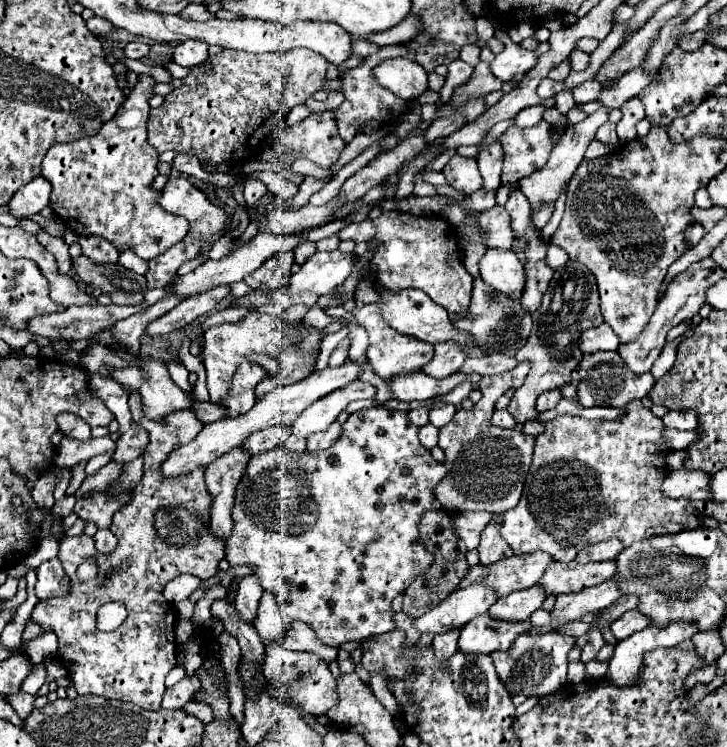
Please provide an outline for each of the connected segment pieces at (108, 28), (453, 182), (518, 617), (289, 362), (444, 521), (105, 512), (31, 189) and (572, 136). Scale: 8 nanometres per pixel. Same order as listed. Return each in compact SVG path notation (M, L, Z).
M95 15L87 21L87 27L89 27L93 33L97 33L97 35L107 35L107 33L113 33L113 31L115 31L115 27L113 27L107 19L95 17Z
M455 155L447 163L443 173L453 189L467 193L467 195L475 193L483 185L483 179L481 179L479 169L477 169L477 159L465 159L465 157Z
M531 587L525 591L515 591L503 599L497 599L489 607L489 615L499 621L525 621L533 611L541 607L547 593L541 587Z
M309 329L305 341L303 341L303 351L283 351L277 357L279 363L279 371L275 375L267 375L259 385L257 385L257 399L263 397L265 393L269 393L271 389L275 389L275 385L287 385L287 383L297 383L301 379L305 379L315 365L315 357L313 355L313 347L319 335L319 329Z
M427 511L421 517L421 521L419 521L419 539L423 539L423 543L427 545L427 551L433 553L435 561L431 563L429 571L425 575L413 579L413 583L403 593L403 609L401 611L405 615L413 617L413 619L425 615L431 607L439 605L439 601L443 601L449 593L453 593L457 583L467 575L467 569L469 569L469 565L465 561L467 547L453 533L451 519L449 519L449 515L445 511Z
M93 492L86 499L82 496L75 503L73 511L83 519L83 521L93 521L97 529L107 529L111 525L111 517L121 505L129 501L129 495L121 497L107 497L105 492Z
M43 175L35 177L27 185L23 185L23 189L19 189L19 193L15 193L15 197L11 199L11 215L17 219L25 219L39 213L43 207L49 205L49 195L51 183Z
M601 109L601 111L597 111L597 113L591 113L585 121L577 123L577 125L571 127L571 129L565 129L563 135L561 135L561 139L559 139L557 145L553 147L553 153L551 153L547 165L545 165L543 169L535 171L533 175L523 177L523 179L517 181L521 193L523 193L523 195L529 199L529 203L531 203L531 217L533 217L545 203L555 203L555 201L559 199L559 195L563 193L567 181L569 181L571 175L575 173L577 165L583 161L583 155L585 155L587 145L595 139L597 127L601 127L603 123L607 123L607 111L605 111L605 109Z

